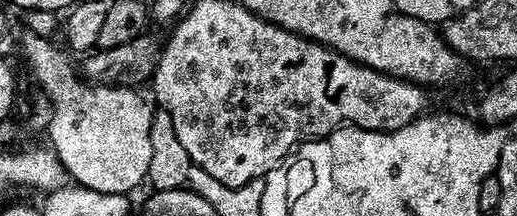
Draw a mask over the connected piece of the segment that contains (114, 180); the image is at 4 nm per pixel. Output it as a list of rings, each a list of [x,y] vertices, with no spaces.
[[[27,36],[24,40],[22,37],[21,48],[27,51],[27,56],[31,59],[31,68],[35,71],[35,76],[39,79],[39,84],[43,87],[44,94],[51,99],[51,104],[49,103],[49,125],[51,124],[51,140],[49,140],[49,144],[61,158],[61,162],[65,166],[68,177],[70,177],[78,187],[88,188],[97,194],[127,196],[128,194],[132,194],[131,192],[137,191],[142,184],[146,185],[148,183],[147,175],[149,174],[149,162],[153,160],[153,136],[151,134],[153,128],[153,108],[150,108],[150,106],[135,93],[138,91],[131,86],[100,86],[88,82],[77,71],[77,64],[74,64],[74,62],[70,60],[72,57],[68,55],[62,47],[59,49],[57,45],[50,44],[43,36]]]

